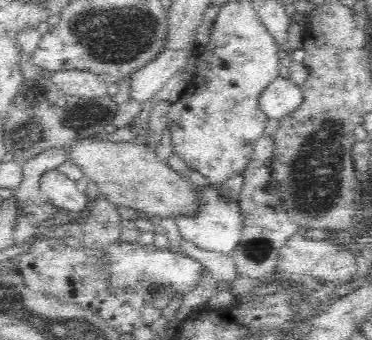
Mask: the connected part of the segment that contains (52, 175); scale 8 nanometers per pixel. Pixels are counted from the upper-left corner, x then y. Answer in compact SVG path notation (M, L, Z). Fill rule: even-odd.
M58 166L45 170L39 184L44 199L52 205L78 213L90 210L91 200L87 194L80 193L75 187L75 180L69 178Z

